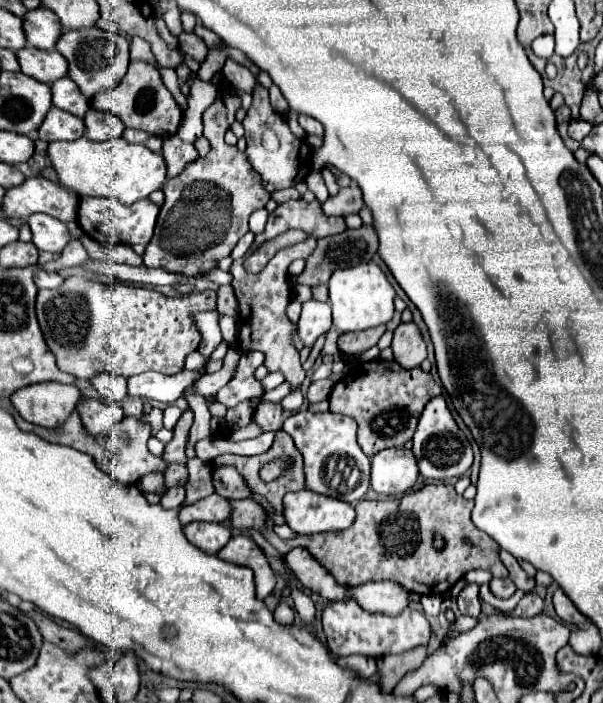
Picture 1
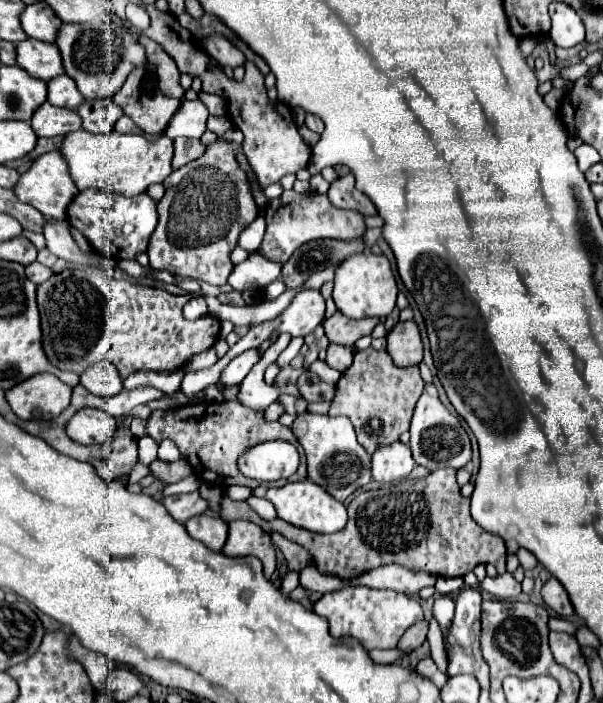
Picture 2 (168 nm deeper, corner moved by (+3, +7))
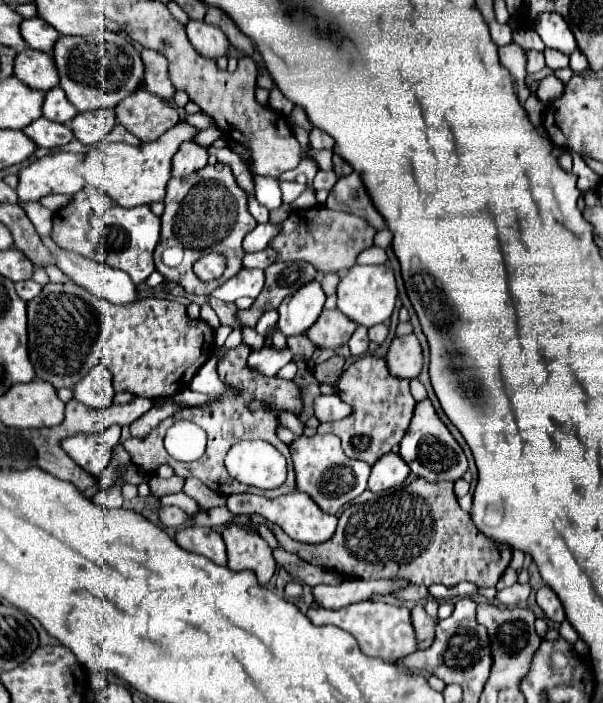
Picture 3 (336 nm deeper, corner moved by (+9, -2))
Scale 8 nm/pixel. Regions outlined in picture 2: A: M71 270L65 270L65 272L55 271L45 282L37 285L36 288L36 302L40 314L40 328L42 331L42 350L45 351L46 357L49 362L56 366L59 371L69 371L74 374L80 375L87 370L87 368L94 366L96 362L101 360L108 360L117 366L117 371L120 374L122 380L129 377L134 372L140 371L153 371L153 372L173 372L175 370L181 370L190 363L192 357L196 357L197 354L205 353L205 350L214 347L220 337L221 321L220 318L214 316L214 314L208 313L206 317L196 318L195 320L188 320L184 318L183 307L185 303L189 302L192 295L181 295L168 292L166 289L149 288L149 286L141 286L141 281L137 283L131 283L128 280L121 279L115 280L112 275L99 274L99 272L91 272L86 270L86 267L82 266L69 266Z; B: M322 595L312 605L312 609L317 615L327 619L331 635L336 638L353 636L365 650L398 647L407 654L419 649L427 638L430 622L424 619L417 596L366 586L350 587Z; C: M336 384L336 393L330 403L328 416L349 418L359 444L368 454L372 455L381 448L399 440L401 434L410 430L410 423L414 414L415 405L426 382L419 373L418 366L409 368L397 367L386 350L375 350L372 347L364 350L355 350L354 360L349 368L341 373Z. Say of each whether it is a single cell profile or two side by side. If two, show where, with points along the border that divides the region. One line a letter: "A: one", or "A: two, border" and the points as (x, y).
A: one
B: two, border (424, 619), (415, 621), (402, 634), (398, 639), (398, 646)
C: one

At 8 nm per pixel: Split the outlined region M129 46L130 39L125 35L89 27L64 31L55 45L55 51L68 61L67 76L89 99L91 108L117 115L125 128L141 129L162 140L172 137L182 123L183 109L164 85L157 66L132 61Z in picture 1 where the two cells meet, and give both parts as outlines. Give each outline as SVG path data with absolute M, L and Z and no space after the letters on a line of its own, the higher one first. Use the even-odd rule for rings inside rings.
M98 27L66 30L55 45L55 51L68 61L70 79L78 85L82 94L89 100L99 91L109 91L128 70L130 39L118 32L104 31Z
M129 61L126 74L109 91L99 91L89 100L91 108L117 115L125 128L141 129L155 137L172 137L180 128L183 109L180 109L168 87L164 85L158 68L144 61Z

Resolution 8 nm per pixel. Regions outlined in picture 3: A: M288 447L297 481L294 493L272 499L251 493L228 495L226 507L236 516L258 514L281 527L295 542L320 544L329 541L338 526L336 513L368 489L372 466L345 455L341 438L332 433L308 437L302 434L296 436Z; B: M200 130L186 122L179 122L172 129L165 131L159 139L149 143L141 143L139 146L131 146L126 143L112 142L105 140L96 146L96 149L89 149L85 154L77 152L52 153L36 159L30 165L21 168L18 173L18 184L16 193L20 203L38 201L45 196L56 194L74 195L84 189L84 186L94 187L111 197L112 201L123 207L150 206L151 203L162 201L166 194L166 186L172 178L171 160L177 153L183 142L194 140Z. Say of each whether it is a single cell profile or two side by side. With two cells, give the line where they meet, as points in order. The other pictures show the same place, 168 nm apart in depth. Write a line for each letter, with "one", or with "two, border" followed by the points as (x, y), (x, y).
A: two, border (296, 491), (301, 490), (328, 514), (335, 515)
B: two, border (83, 154), (74, 169), (83, 180), (84, 185)

